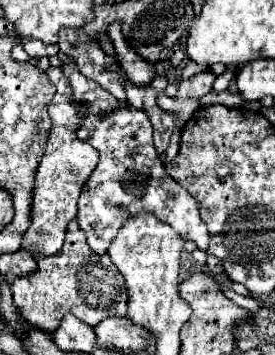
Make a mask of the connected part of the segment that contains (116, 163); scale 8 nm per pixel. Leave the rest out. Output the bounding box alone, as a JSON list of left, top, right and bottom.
[63,60,209,254]

